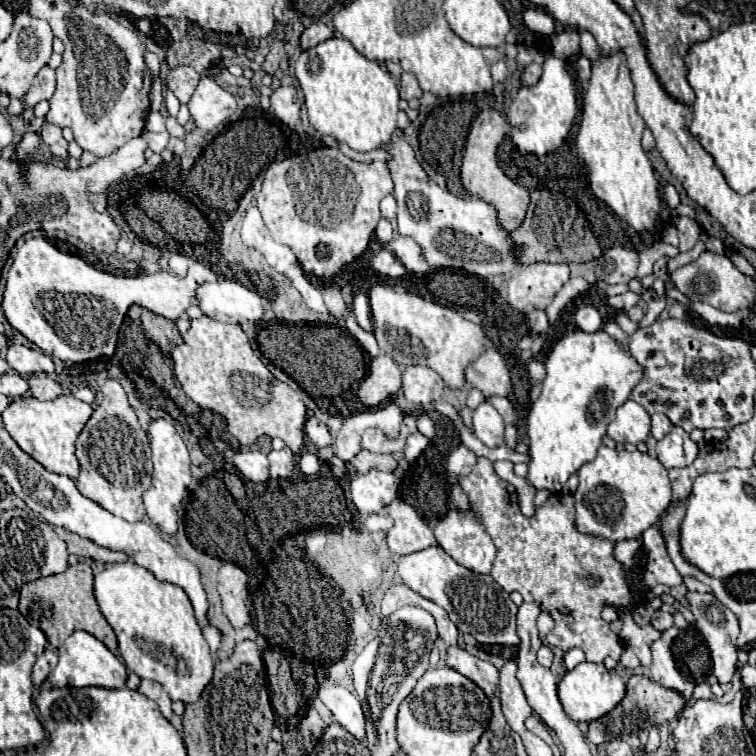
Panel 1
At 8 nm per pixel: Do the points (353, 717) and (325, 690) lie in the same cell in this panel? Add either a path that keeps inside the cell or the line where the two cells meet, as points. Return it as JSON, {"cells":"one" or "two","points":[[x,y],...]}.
{"cells":"one","points":[[339,705]]}

